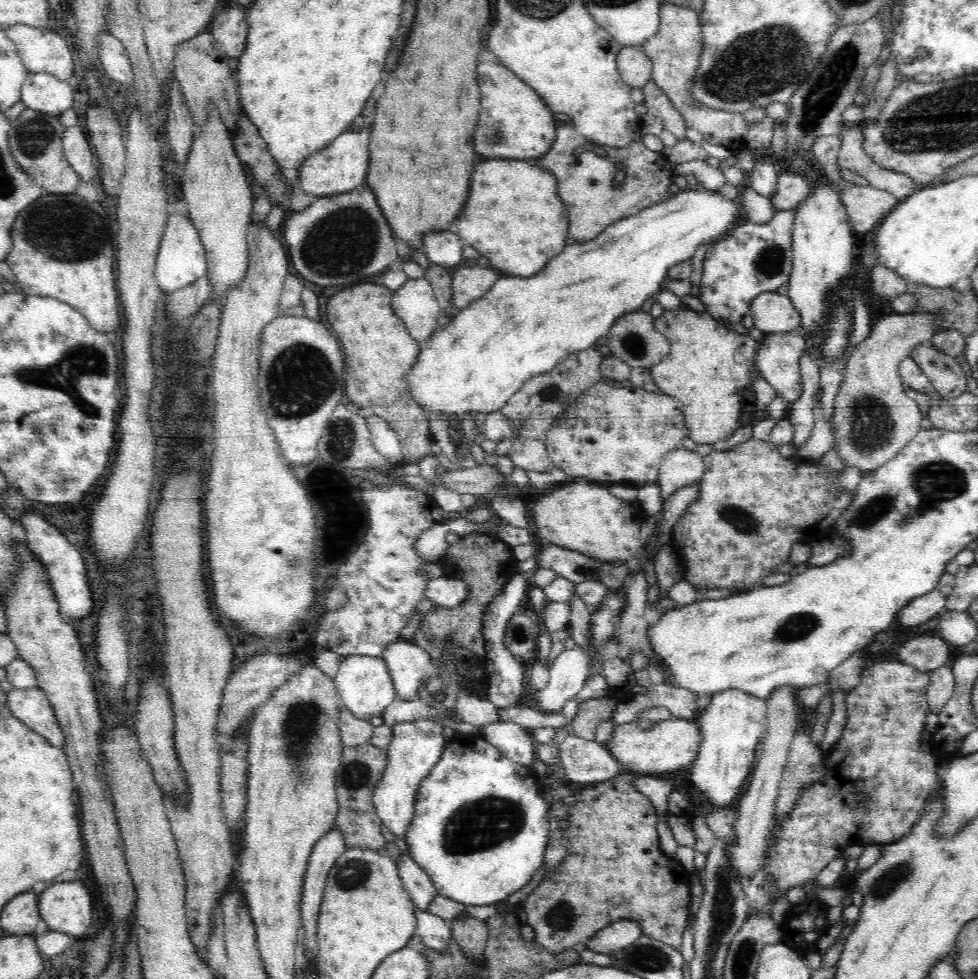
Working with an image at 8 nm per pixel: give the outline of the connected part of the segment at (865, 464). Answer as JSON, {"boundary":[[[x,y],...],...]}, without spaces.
{"boundary":[[[934,313],[886,315],[871,326],[869,335],[855,346],[835,399],[834,450],[848,467],[860,469],[863,476],[894,459],[918,434],[924,415],[903,388],[899,364],[910,357],[910,350],[930,341],[938,333]]]}

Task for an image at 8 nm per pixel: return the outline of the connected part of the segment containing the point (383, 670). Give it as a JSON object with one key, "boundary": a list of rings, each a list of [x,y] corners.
{"boundary":[[[346,656],[341,658],[335,685],[344,704],[354,716],[369,720],[373,716],[381,716],[385,708],[397,698],[388,668],[382,657]]]}

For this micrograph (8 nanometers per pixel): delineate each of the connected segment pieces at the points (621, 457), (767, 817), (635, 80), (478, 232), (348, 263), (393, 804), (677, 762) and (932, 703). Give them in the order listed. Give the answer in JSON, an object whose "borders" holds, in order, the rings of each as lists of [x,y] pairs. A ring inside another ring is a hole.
{"borders":[[[[602,381],[598,382],[595,386],[585,390],[585,392],[577,399],[575,404],[572,404],[560,416],[553,425],[553,428],[548,430],[546,436],[547,452],[555,467],[561,468],[569,476],[580,476],[580,478],[588,478],[596,480],[596,482],[636,482],[636,487],[642,487],[646,482],[655,482],[658,478],[659,464],[662,458],[672,450],[683,448],[684,438],[688,438],[688,429],[685,426],[685,419],[683,414],[683,405],[680,400],[672,396],[658,394],[654,392],[646,392],[643,388],[611,388],[608,384]]],[[[780,686],[776,688],[767,703],[768,726],[766,734],[761,740],[762,754],[756,758],[749,783],[745,791],[741,794],[736,820],[732,825],[734,829],[734,844],[726,845],[728,863],[732,865],[736,877],[743,880],[743,885],[754,879],[763,865],[765,855],[766,838],[772,826],[772,812],[774,812],[774,802],[778,798],[778,786],[787,763],[788,753],[791,750],[791,740],[795,732],[799,729],[800,708],[796,700],[796,686]]],[[[642,45],[624,47],[616,60],[617,71],[628,86],[642,89],[651,80],[653,64]]],[[[486,160],[474,168],[468,204],[454,228],[460,240],[484,254],[494,268],[512,276],[528,277],[540,272],[540,266],[544,268],[552,256],[564,250],[568,236],[568,212],[558,196],[556,178],[552,174],[540,170],[538,166],[530,166],[528,161]]],[[[367,184],[354,191],[340,195],[317,197],[309,207],[293,212],[286,218],[284,226],[284,242],[288,246],[288,256],[296,274],[306,280],[310,287],[334,288],[334,286],[354,286],[358,282],[367,281],[374,274],[385,273],[386,268],[398,258],[398,244],[393,232],[378,206],[376,195],[368,189]]],[[[417,720],[392,726],[392,742],[386,747],[386,768],[380,782],[374,788],[372,800],[378,818],[392,834],[402,840],[406,839],[406,832],[414,820],[414,804],[416,804],[416,794],[420,790],[420,784],[440,760],[447,743],[440,722]]],[[[672,716],[668,720],[654,721],[651,728],[643,728],[640,722],[635,721],[616,725],[612,738],[605,742],[606,748],[618,759],[623,770],[640,774],[679,771],[696,760],[700,744],[702,733],[698,724],[694,720]]],[[[948,665],[940,666],[929,672],[928,688],[925,690],[925,699],[931,712],[942,712],[946,702],[952,696],[955,687],[955,678]]]]}

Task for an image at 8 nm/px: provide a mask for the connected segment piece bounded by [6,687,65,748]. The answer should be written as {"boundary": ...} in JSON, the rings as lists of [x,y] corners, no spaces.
{"boundary":[[[39,687],[12,688],[6,693],[6,704],[12,716],[50,744],[63,748],[64,733],[56,720],[52,705]]]}

